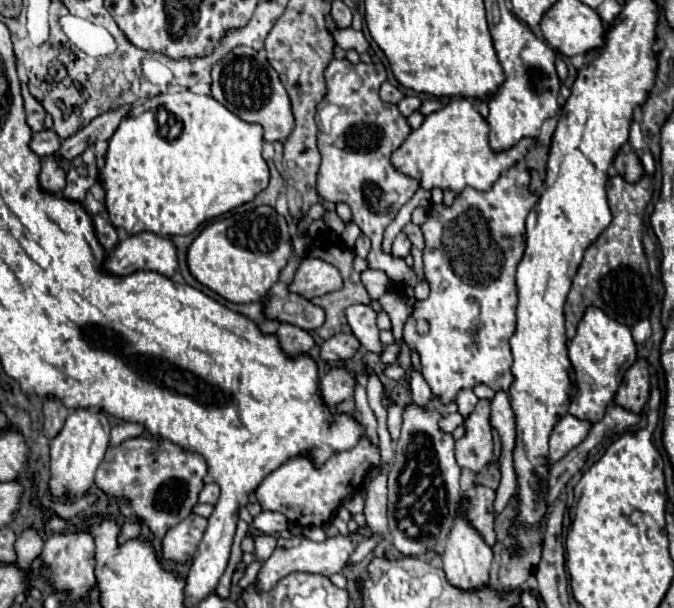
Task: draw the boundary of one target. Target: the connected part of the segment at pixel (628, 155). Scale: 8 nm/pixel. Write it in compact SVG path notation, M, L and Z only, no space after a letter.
M624 144L624 146L620 148L620 152L616 154L616 158L614 158L614 168L616 168L618 174L620 174L624 180L628 180L628 182L636 182L636 180L640 180L640 176L644 174L644 168L642 168L642 164L640 164L640 158L638 158L638 154L632 150L630 144Z

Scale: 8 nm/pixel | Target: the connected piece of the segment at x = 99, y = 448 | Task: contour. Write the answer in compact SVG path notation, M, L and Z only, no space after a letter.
M78 408L66 418L62 430L50 440L50 490L54 496L82 496L94 484L94 472L110 446L110 422L102 410Z

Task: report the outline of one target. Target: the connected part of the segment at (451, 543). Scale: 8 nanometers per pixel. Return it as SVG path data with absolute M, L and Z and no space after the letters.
M458 514L454 520L454 528L448 536L448 542L446 542L446 548L442 554L442 562L444 562L446 578L450 580L450 584L454 584L454 588L480 590L486 586L486 582L490 578L492 548L482 540L482 536L478 536L478 532L466 522L466 518L462 518L462 514Z

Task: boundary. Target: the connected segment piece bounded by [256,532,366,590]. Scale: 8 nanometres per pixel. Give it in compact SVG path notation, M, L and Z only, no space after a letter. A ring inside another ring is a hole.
M350 532L346 536L338 534L332 538L326 538L324 542L312 542L306 536L292 536L292 538L278 538L278 546L274 550L274 554L262 564L260 572L258 572L258 588L260 590L270 590L274 588L274 584L288 576L290 572L308 572L308 574L322 574L322 576L332 576L342 572L342 568L348 564L350 554L356 550L356 546L366 540L366 536L362 532Z

